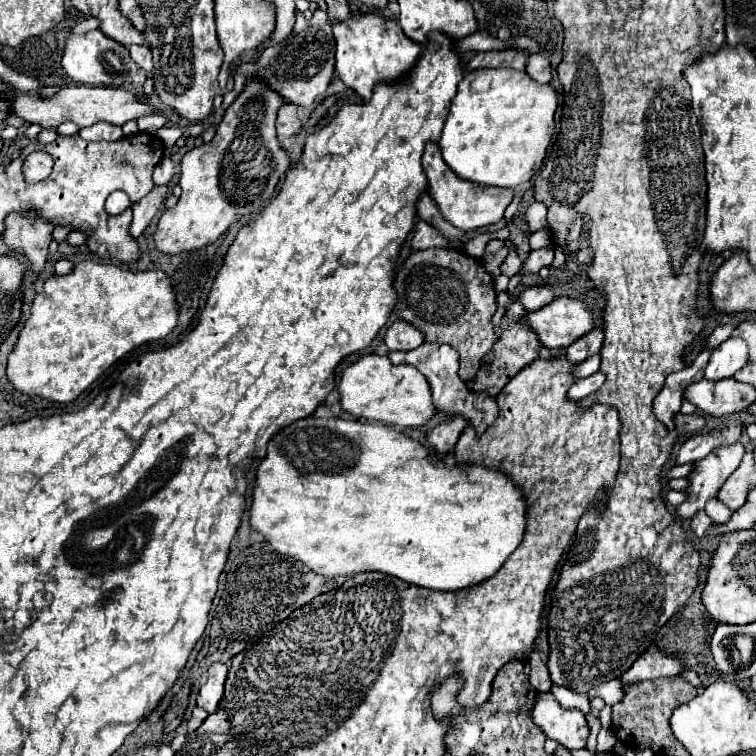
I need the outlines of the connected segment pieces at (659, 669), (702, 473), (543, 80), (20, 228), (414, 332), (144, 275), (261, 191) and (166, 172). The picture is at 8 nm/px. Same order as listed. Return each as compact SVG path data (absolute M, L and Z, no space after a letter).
M649 646L633 666L621 676L621 682L641 682L641 680L655 680L655 678L675 678L683 670L683 664L675 658L665 656L657 646Z
M735 442L719 446L709 456L693 462L693 470L687 476L689 486L683 490L687 500L675 508L675 516L679 520L691 520L699 510L703 510L705 502L715 498L723 482L737 470L743 454L743 444Z
M537 52L531 54L527 60L527 74L531 80L537 84L549 84L551 80L551 70L549 70L550 55L547 52Z
M7 214L5 232L1 240L5 242L5 246L27 256L33 268L33 276L37 278L45 268L47 248L51 242L51 230L53 226L49 226L49 222L37 218L35 214L27 214L27 216Z
M395 320L385 332L385 344L389 350L415 350L423 344L423 334L415 326L409 326L409 322Z
M81 262L65 276L51 276L31 306L31 316L9 354L7 378L17 392L53 402L75 400L129 350L165 338L177 324L175 292L165 272L129 272Z
M249 76L245 80L243 92L225 110L225 116L223 116L221 124L217 126L215 138L209 144L203 144L203 146L193 148L183 154L181 178L179 178L179 186L183 188L183 194L177 202L177 206L165 210L159 218L157 232L155 232L157 250L161 250L165 254L179 254L179 252L187 252L187 250L195 250L195 248L213 244L221 234L225 234L229 230L231 224L235 224L243 216L261 212L269 204L277 182L291 168L291 158L279 144L277 130L275 130L277 110L283 104L285 104L285 100L281 98L281 94L275 92L273 88L269 88L263 78Z
M165 156L153 170L153 182L157 184L169 184L173 178L173 162L169 156Z

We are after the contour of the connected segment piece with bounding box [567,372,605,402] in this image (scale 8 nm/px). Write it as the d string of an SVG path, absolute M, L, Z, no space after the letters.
M595 372L593 376L587 376L587 378L579 378L579 380L569 388L567 396L569 396L569 400L577 402L577 400L581 400L581 398L593 394L603 382L605 382L605 376L603 376L601 372Z

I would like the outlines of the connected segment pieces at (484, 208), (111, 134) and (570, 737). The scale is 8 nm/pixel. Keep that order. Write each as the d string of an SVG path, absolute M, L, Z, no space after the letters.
M427 142L427 146L425 146L423 170L429 180L429 196L437 204L437 210L443 214L443 218L449 224L453 224L455 228L459 228L463 232L477 230L477 228L499 222L505 214L505 208L513 200L513 190L489 190L489 186L477 186L473 182L465 182L465 180L457 178L453 174L453 170L449 170L449 166L445 166L439 146L435 142Z
M97 122L93 126L87 126L79 130L79 136L85 140L117 140L123 138L121 127L107 124L107 122Z
M539 692L535 698L535 706L531 710L533 722L543 730L543 734L551 740L557 740L561 746L585 748L589 726L585 714L577 708L563 708L553 692Z

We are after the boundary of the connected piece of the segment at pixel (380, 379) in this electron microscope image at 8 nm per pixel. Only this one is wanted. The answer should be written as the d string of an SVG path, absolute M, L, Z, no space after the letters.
M377 354L361 356L357 362L353 362L341 372L337 390L341 394L339 398L341 408L359 420L379 422L397 428L411 428L411 426L423 426L435 414L431 402L431 390L429 384L425 382L425 376L415 366L391 364L387 356Z

